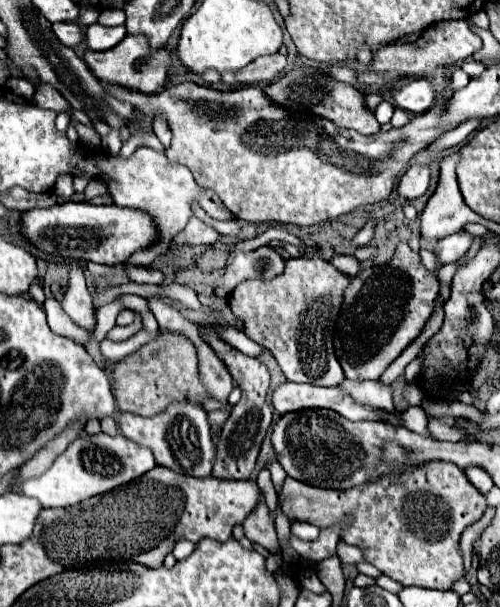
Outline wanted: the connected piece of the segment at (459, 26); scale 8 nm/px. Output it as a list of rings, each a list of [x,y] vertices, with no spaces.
[[[465,19],[441,21],[441,23],[435,23],[429,29],[425,29],[417,41],[381,45],[379,57],[375,57],[371,61],[371,67],[373,67],[373,71],[403,71],[407,77],[427,77],[433,81],[433,87],[439,93],[445,83],[445,65],[449,61],[453,65],[459,59],[471,57],[479,49],[481,49],[481,39],[469,29],[469,23]]]

